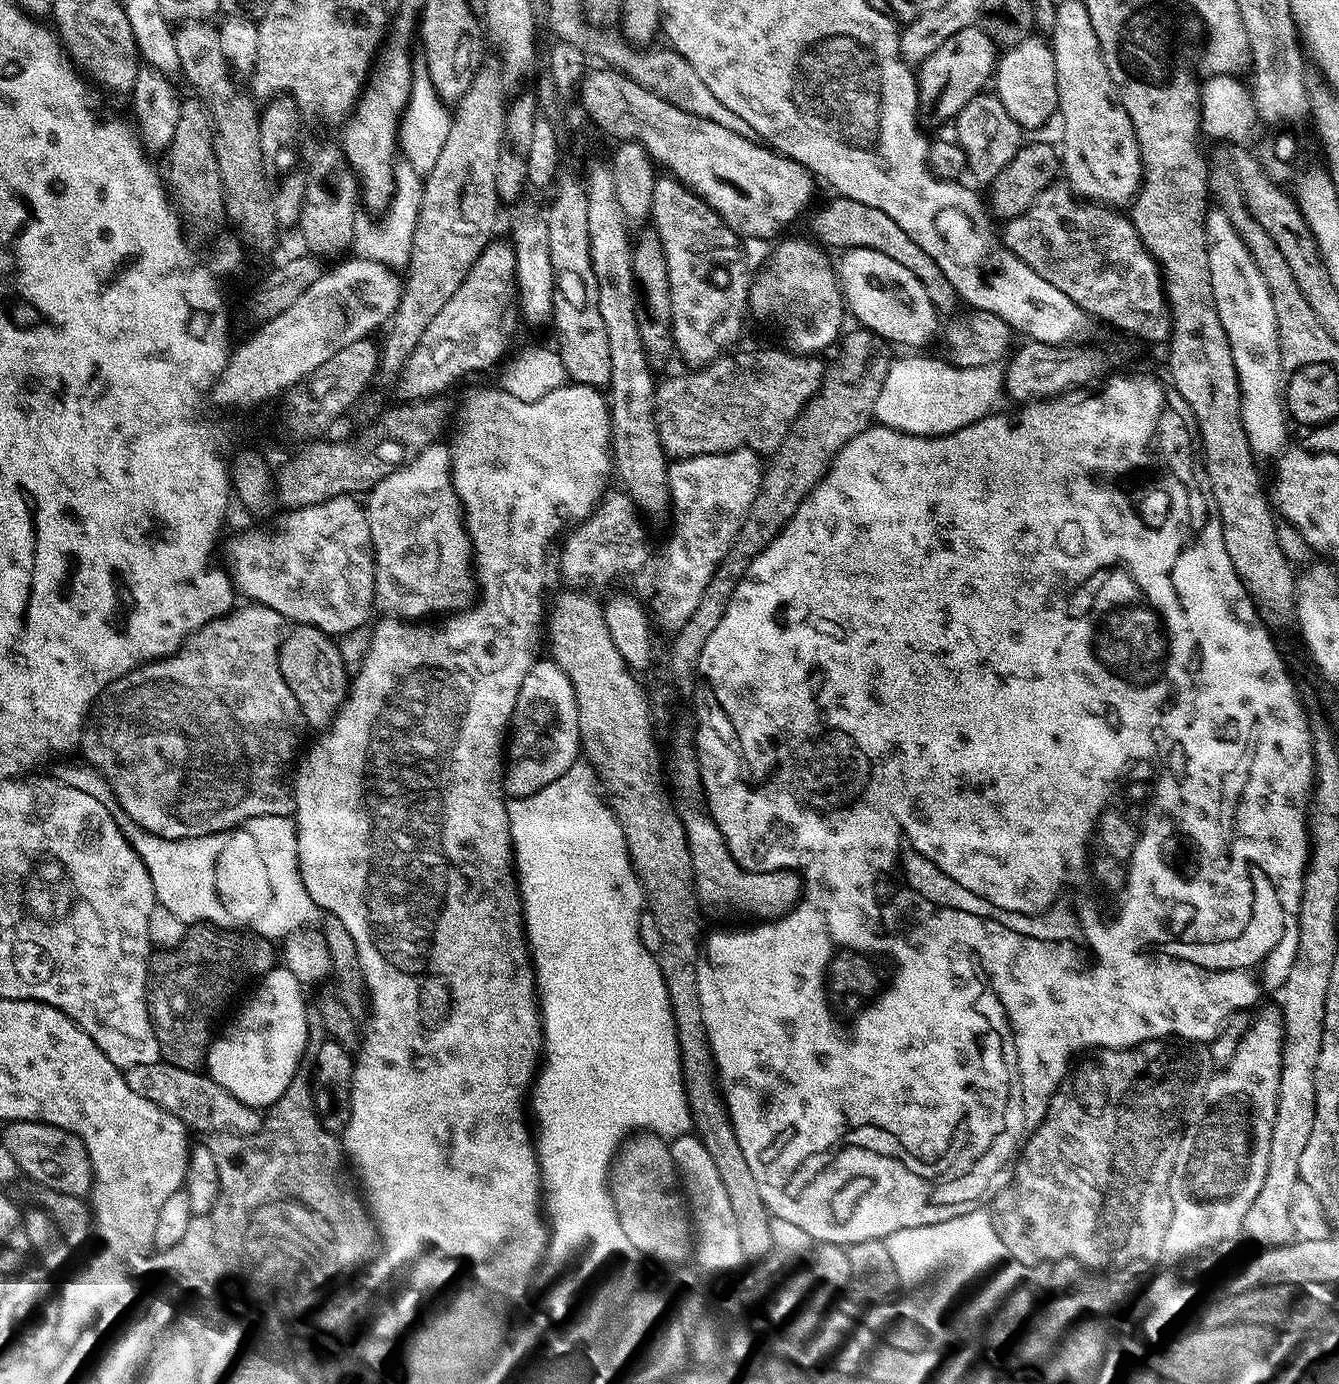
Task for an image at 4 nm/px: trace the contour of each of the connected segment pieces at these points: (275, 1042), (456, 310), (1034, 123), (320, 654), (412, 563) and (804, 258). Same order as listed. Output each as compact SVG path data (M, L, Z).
M277 966L259 977L256 993L248 1005L232 1020L224 1037L213 1039L206 1059L207 1075L231 1096L246 1106L267 1110L290 1086L294 1074L302 1066L300 1060L308 1047L308 1017L310 1009L304 1005L305 989L290 974L290 970Z
M493 242L484 249L458 290L450 294L450 302L426 326L418 346L414 346L414 354L406 358L404 369L395 381L401 401L423 400L445 393L459 376L490 367L511 342L518 322L518 291L513 249L505 244Z
M1039 34L1028 36L999 57L994 73L994 95L1006 106L1010 118L1020 124L1021 129L1040 128L1058 112L1058 86L1054 70L1052 45Z
M296 624L289 627L280 641L280 657L278 666L282 670L282 678L286 678L286 686L290 686L290 694L298 698L298 706L304 715L304 723L310 729L326 730L338 710L344 705L350 691L350 674L342 666L340 645L321 628L309 624Z
M437 442L430 445L414 462L394 470L382 482L378 482L366 496L366 511L368 521L370 522L370 532L372 534L372 547L376 553L376 599L374 601L377 609L381 608L381 613L397 618L407 618L409 621L416 622L420 616L432 616L435 612L444 612L440 614L455 614L461 610L467 609L469 605L477 599L478 585L474 571L474 557L472 555L472 540L468 536L468 528L464 524L464 506L460 503L458 494L452 485L452 453L449 445L444 442Z
M784 240L773 250L768 265L751 281L747 311L773 324L791 351L820 354L823 348L837 343L846 305L837 273L833 265L828 265L829 253L819 243L808 240Z

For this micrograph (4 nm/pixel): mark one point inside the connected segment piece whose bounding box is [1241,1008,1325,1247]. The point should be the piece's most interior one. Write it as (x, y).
(1268, 1218)

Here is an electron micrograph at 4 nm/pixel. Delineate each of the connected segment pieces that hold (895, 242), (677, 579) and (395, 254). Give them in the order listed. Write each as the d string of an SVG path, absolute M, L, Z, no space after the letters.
M839 194L833 197L829 204L822 205L812 216L813 234L811 235L821 245L829 249L836 248L835 250L846 248L878 250L886 254L886 258L894 258L894 262L906 266L906 270L910 270L910 274L914 274L914 278L922 282L926 290L926 298L930 298L937 313L952 314L957 311L958 297L950 278L942 274L942 266L938 266L938 262L934 262L934 258L930 258L930 254L926 254L926 250L922 250L922 246L918 246L918 242L914 242L914 238L910 238L910 234L906 234L906 230L902 230L898 222L894 222L894 218L882 214L882 210L874 210L874 206L866 206L866 202L854 202Z
M746 447L709 456L680 458L668 469L672 533L664 548L664 585L656 608L669 630L683 626L698 610L702 590L732 545L760 489L761 453Z
M405 160L394 167L395 190L392 200L383 213L384 220L376 222L369 211L358 210L354 216L354 234L350 245L351 255L358 259L380 262L398 272L407 269L413 254L414 228L417 226L418 210L424 193L423 177Z

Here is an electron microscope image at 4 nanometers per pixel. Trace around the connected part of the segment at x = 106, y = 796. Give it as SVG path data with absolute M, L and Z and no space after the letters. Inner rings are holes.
M60 762L54 775L56 779L62 781L66 786L74 786L74 790L82 790L82 794L90 794L90 798L98 798L98 802L102 802L102 806L106 806L106 810L110 810L110 814L116 820L116 824L122 830L124 837L131 842L132 849L140 855L142 862L146 866L146 870L150 874L150 882L154 886L154 894L160 893L158 899L164 900L172 908L176 915L183 916L185 919L194 919L198 924L215 924L217 928L227 928L229 930L251 930L258 936L265 936L267 940L276 942L281 938L288 936L294 931L307 929L309 926L316 926L321 923L322 909L310 898L310 894L306 894L306 886L302 882L302 874L298 866L298 846L296 845L296 822L292 816L263 816L257 820L251 821L250 829L252 832L247 832L247 827L241 826L233 828L227 832L215 832L209 836L199 836L198 838L186 838L185 840L171 840L170 838L162 838L155 836L146 831L142 826L137 824L128 817L120 808L120 803L117 802L116 796L112 793L111 786L106 782L106 778L93 764L87 762L79 762L80 764L64 764L68 762Z

